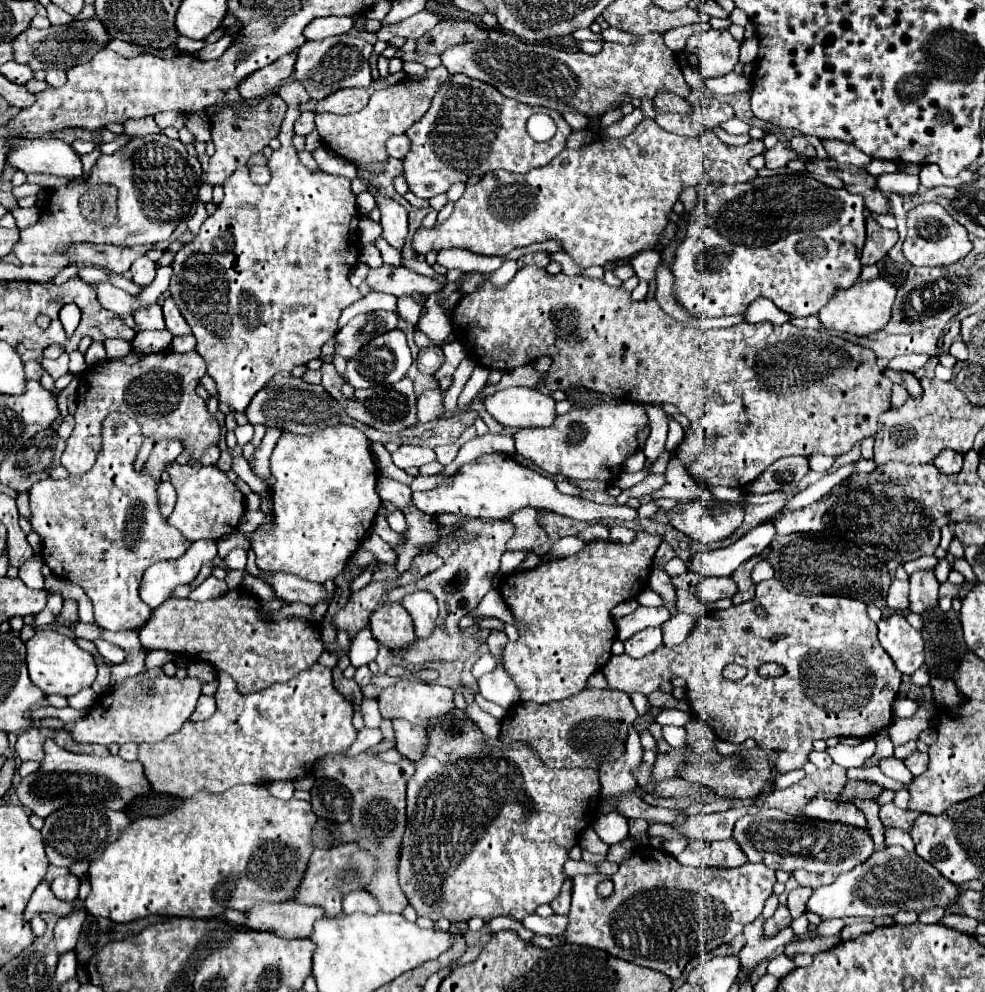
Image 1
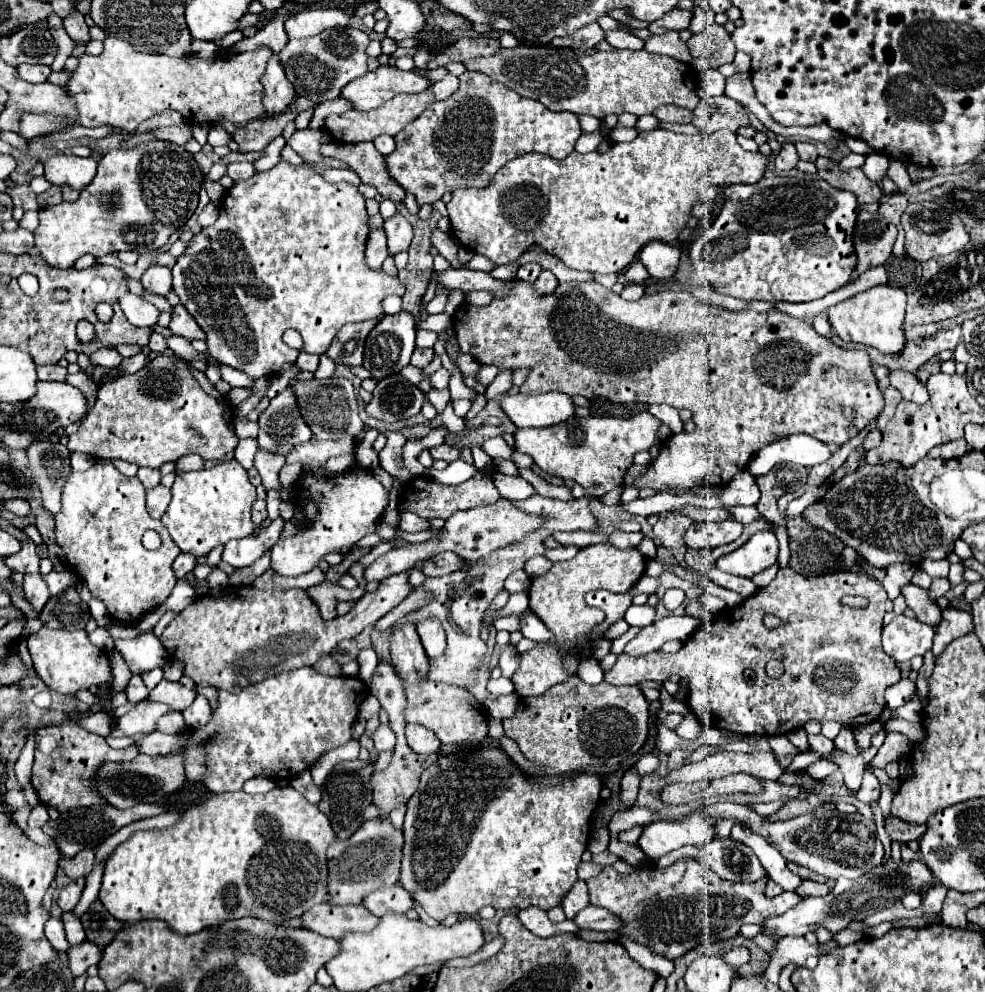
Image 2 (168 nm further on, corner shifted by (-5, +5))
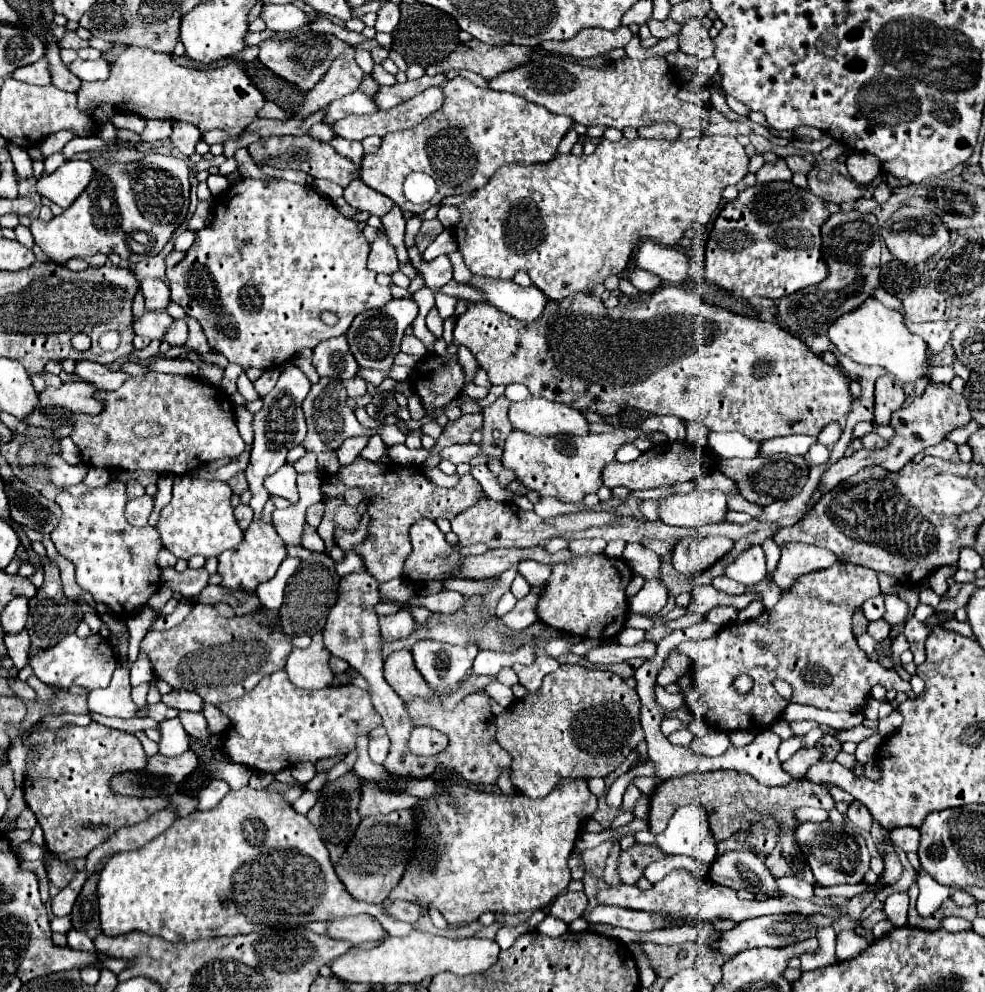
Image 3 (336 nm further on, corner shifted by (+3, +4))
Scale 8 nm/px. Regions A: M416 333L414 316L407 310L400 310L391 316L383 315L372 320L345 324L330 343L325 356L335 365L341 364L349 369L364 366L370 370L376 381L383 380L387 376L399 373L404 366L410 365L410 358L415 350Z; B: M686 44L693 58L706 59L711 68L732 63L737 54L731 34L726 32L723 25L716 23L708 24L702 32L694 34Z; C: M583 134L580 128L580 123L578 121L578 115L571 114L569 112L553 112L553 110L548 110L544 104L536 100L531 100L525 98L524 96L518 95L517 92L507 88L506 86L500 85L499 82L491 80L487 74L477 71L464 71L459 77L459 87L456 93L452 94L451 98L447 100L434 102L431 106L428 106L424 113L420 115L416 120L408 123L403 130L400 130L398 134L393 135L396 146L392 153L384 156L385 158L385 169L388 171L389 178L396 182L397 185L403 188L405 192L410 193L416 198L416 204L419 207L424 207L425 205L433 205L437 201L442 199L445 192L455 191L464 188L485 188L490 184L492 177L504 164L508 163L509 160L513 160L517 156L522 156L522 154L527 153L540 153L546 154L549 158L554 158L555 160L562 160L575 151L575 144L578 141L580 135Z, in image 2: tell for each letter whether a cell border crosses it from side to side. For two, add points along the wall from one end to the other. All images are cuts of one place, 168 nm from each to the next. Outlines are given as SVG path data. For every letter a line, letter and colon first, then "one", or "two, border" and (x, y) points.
A: two, border (381, 317), (371, 328), (364, 340), (363, 365)
B: one
C: one

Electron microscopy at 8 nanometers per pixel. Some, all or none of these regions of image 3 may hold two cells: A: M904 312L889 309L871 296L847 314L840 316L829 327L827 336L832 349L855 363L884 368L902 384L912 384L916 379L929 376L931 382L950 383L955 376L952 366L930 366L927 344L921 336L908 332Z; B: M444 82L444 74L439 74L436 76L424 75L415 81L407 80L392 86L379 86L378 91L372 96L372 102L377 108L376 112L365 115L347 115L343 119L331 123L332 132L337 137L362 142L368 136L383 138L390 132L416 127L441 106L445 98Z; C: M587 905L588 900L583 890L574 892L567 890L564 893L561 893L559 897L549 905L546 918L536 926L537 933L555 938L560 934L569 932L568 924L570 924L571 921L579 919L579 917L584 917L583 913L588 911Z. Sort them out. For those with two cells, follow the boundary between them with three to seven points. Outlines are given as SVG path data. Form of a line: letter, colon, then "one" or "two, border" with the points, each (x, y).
A: one
B: two, border (442, 84), (429, 86), (387, 109), (377, 110)
C: two, border (547, 911), (561, 918), (567, 924)

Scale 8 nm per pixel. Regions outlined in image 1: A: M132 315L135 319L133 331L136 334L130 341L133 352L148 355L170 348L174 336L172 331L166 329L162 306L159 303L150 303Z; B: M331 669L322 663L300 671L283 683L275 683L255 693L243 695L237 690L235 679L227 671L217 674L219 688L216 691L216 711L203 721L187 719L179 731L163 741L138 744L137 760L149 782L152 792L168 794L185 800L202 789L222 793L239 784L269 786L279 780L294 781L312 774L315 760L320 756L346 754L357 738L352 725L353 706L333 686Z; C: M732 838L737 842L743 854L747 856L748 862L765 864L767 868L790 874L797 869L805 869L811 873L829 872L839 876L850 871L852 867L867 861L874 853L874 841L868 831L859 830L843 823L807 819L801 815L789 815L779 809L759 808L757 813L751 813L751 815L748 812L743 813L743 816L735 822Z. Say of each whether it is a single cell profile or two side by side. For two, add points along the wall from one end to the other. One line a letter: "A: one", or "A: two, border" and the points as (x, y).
A: two, border (165, 328), (144, 329), (136, 334)
B: one
C: one

